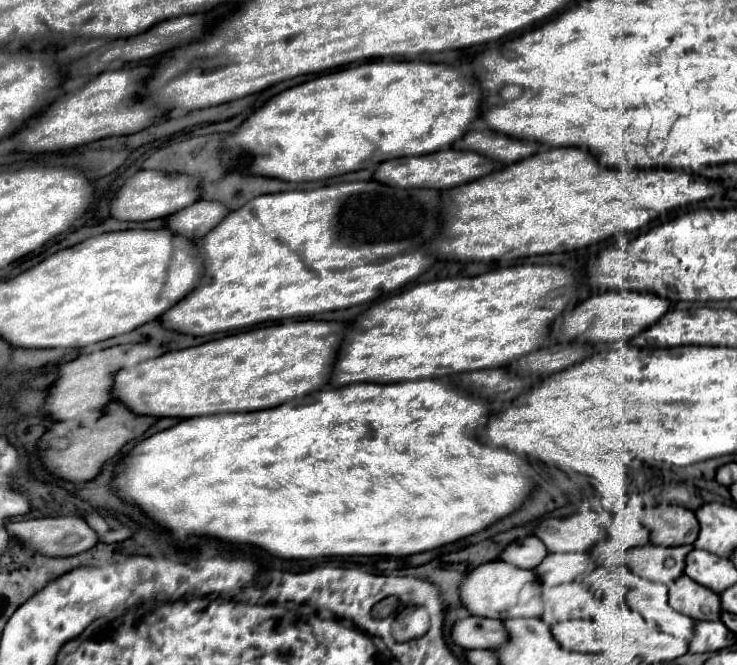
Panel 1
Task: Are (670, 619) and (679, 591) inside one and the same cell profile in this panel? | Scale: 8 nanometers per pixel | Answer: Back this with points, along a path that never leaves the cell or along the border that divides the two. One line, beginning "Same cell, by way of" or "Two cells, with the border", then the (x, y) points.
Two cells, with the border (668, 588), (669, 605), (672, 606), (673, 609), (679, 610), (682, 614), (686, 614), (686, 616), (695, 618), (699, 621)

